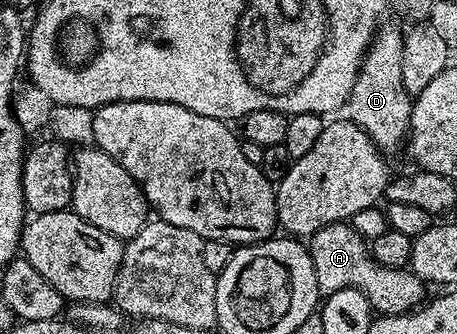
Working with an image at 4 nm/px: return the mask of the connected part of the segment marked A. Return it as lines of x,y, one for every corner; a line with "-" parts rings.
349,221
333,222
331,226
309,235
308,249
312,256
312,268
316,268
316,284
323,295
354,287
364,294
372,311
382,316
408,314
427,301
427,287
422,279
409,269
397,270
380,265
367,239
362,238

